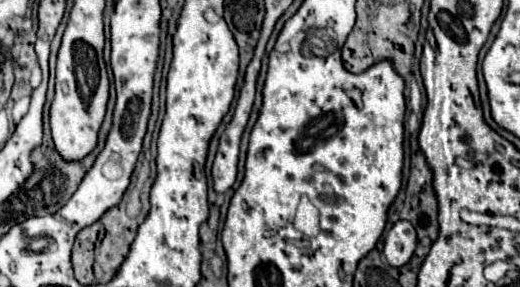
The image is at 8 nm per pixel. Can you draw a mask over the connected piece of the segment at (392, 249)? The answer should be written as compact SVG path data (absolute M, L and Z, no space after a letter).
M398 221L384 237L384 257L392 267L402 267L410 261L416 249L416 231L408 221Z

